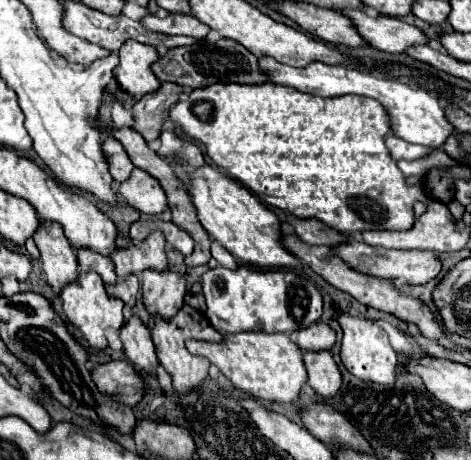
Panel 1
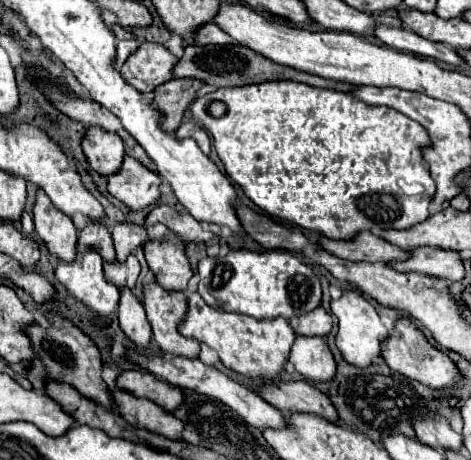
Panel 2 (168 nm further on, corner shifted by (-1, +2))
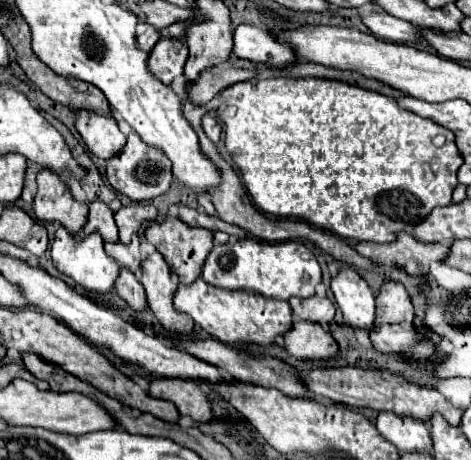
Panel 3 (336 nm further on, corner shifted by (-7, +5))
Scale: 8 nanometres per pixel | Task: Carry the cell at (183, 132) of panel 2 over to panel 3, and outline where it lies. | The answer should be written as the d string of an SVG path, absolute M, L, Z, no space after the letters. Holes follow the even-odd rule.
M205 116L203 118L203 132L207 134L207 138L211 140L211 142L219 142L219 138L221 138L221 122L215 118L215 116Z

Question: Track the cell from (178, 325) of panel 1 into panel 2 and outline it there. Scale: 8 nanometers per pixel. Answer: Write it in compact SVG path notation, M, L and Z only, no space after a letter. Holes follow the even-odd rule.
M153 277L143 287L143 307L153 327L153 341L157 341L163 353L183 357L199 355L199 343L181 337L177 331L177 323L185 317L187 311L187 299L181 291L165 291Z

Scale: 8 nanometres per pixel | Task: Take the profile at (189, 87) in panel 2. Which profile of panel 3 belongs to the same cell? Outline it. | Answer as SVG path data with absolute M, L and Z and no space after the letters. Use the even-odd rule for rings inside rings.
M219 64L219 66L203 70L197 80L189 82L185 86L185 94L191 104L203 106L211 98L215 98L223 88L227 88L235 82L241 82L241 80L251 80L251 78L253 78L251 70L231 70L231 68L225 68L223 64Z

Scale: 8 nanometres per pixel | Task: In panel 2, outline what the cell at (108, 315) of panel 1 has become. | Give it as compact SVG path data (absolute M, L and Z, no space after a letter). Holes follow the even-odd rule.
M89 249L87 253L77 253L71 263L57 261L55 277L75 299L91 307L97 317L111 317L117 309L119 289L105 279L103 261L97 251Z

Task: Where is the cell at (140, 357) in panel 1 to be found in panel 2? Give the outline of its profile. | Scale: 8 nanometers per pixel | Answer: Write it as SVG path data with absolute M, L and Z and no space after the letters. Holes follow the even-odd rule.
M121 289L121 299L117 307L119 325L125 331L125 335L141 349L145 349L151 341L151 325L145 317L145 309L141 301L131 293L131 289Z

